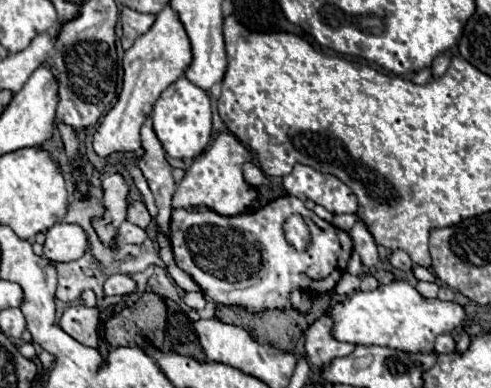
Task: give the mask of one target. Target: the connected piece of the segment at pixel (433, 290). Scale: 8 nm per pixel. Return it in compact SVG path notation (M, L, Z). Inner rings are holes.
M419 281L417 283L417 291L427 297L427 299L435 299L437 297L437 291L439 291L439 285L437 283L429 283L429 281Z

